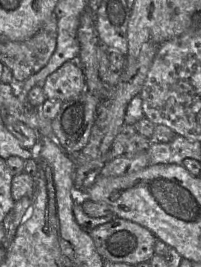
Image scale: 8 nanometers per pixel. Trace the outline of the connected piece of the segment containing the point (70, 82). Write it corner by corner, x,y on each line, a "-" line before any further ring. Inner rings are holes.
67,61
46,78
42,87
47,98
66,101
86,90
86,79
77,61

